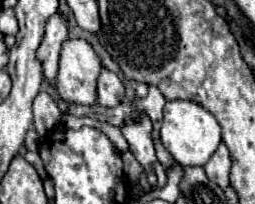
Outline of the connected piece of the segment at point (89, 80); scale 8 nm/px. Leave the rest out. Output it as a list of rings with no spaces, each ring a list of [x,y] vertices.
[[[65,40],[59,60],[57,90],[67,102],[95,104],[101,60],[85,40]]]

